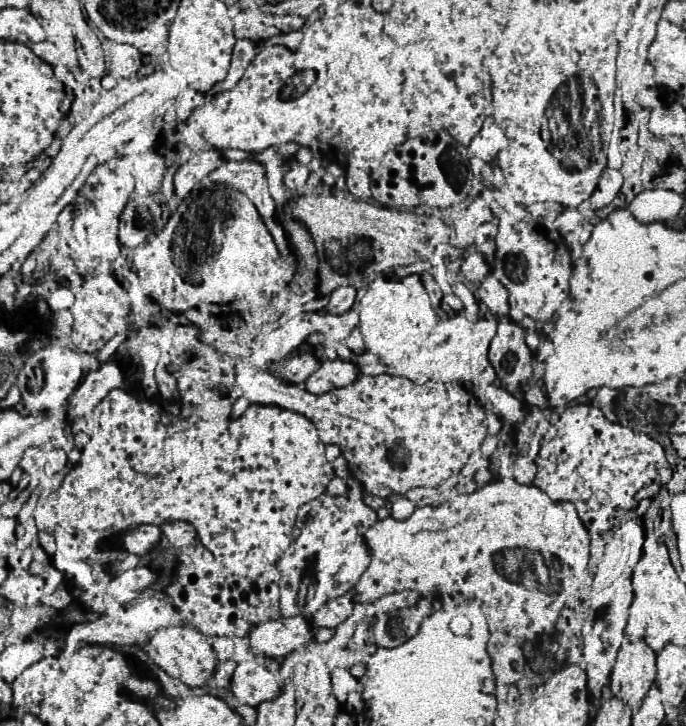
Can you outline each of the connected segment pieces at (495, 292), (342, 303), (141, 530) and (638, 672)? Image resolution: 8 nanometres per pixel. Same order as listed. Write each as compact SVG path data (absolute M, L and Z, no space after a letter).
M486 274L486 278L476 286L476 296L490 312L508 314L508 292L492 274Z
M352 286L340 288L330 294L330 302L328 302L326 310L334 316L344 316L350 310L350 306L354 304L354 298L356 298L356 288L352 288Z
M142 524L134 530L130 530L130 534L122 534L122 550L126 550L126 554L146 554L150 550L150 546L158 540L160 536L160 526L154 524Z
M636 638L636 642L624 642L618 650L616 664L610 676L612 692L630 702L632 706L654 686L656 678L656 662L654 650L650 650L644 638Z

